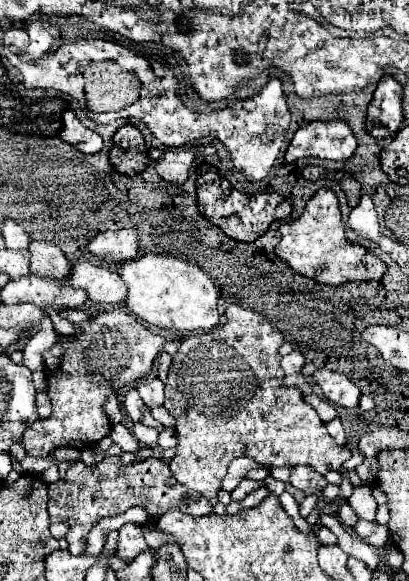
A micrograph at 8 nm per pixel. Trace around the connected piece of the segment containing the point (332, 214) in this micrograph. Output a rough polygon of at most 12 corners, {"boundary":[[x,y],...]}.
{"boundary":[[318,190],[278,228],[274,254],[318,284],[386,272],[344,236],[338,198]]}

